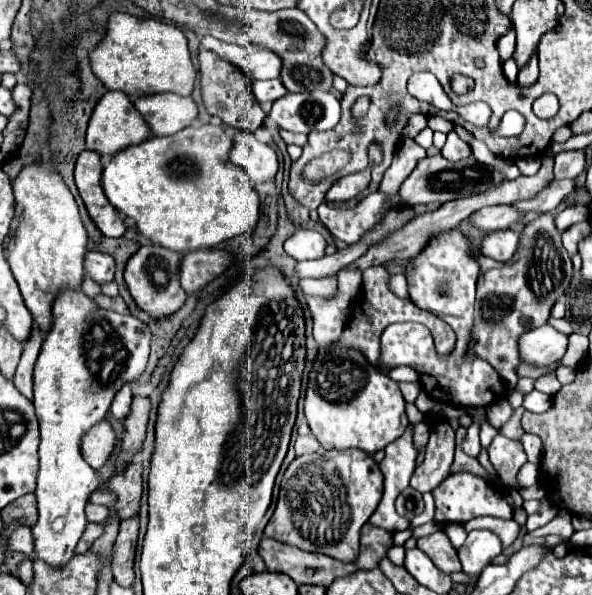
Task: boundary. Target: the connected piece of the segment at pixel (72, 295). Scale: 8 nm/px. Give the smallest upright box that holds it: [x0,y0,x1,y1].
[32,291,150,567]

